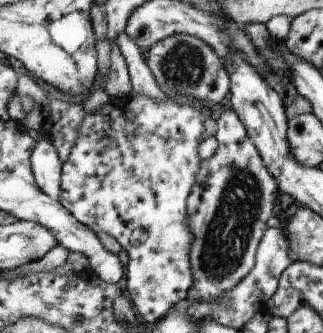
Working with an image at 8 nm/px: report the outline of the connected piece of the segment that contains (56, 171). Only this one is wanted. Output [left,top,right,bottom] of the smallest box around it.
[32,139,65,200]

